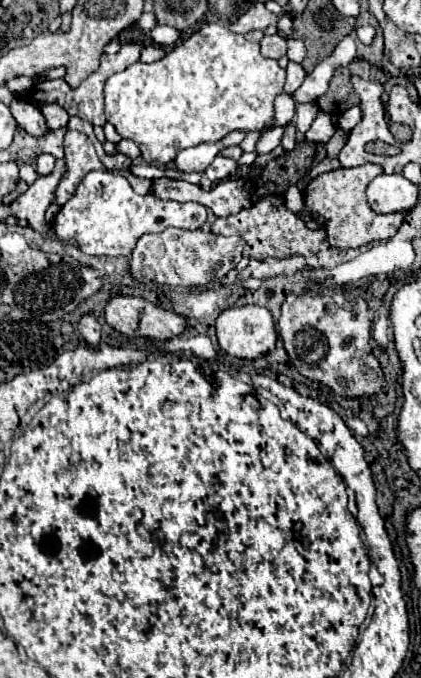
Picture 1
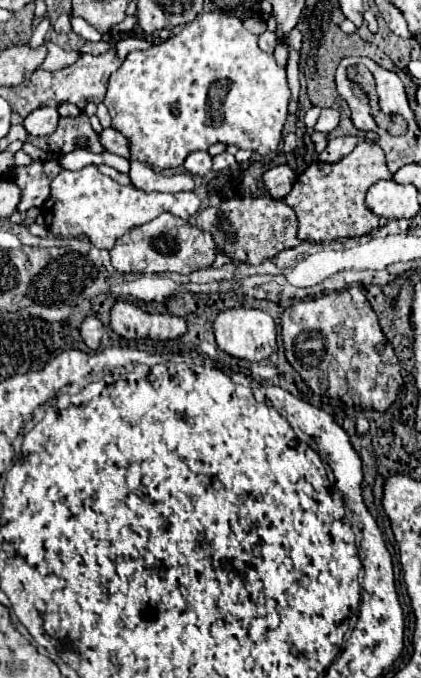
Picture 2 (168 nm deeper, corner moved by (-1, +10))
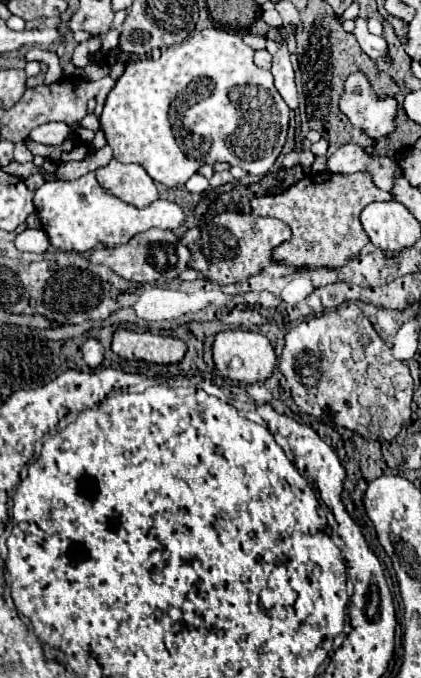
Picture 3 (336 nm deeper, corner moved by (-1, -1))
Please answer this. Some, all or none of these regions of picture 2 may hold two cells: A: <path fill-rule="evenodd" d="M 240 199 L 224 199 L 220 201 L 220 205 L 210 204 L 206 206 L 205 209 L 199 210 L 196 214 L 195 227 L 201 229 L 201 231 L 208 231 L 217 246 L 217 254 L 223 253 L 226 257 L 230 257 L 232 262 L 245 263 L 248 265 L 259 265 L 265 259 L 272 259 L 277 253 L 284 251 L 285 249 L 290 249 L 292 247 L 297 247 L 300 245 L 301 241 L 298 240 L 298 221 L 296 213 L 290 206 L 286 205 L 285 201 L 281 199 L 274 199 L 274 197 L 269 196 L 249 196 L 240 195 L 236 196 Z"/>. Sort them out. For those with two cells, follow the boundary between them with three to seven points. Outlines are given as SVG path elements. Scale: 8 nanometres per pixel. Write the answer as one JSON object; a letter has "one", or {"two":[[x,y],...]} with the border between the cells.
{"A":"one"}

